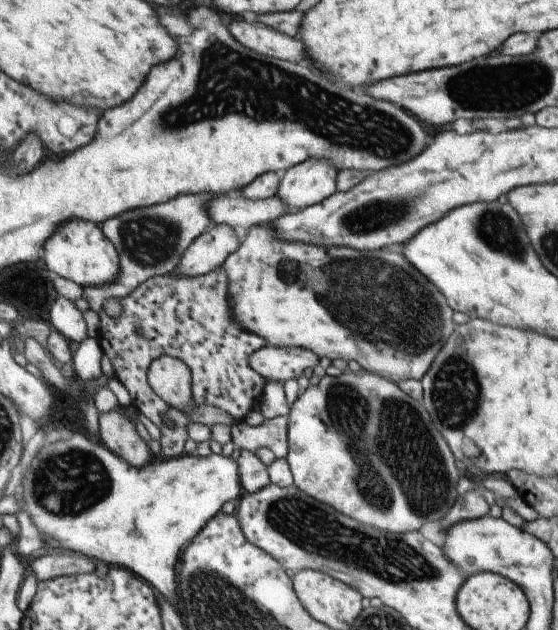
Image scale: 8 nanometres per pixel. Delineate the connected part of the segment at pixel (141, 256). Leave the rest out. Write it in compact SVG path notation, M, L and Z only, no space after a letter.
M209 193L209 194L185 194L185 196L183 196L183 194L181 194L181 196L173 198L173 200L167 200L167 202L163 202L163 204L153 204L151 208L135 208L135 210L129 210L129 212L123 212L121 216L115 216L115 218L105 219L101 224L99 224L101 232L110 240L110 243L114 246L116 250L118 256L118 268L120 269L120 274L113 282L97 286L89 285L87 287L81 287L83 297L87 301L88 308L93 310L93 312L97 313L98 310L102 308L102 302L104 300L123 298L124 296L127 296L138 284L143 283L144 280L157 277L158 275L162 275L165 273L171 273L172 269L174 269L178 265L177 262L182 257L182 254L183 252L185 252L185 249L193 242L193 239L196 239L197 236L199 236L203 231L205 231L211 224L208 215L208 208L206 207L206 205L211 199L216 199L218 196L221 195L216 195L215 193Z

